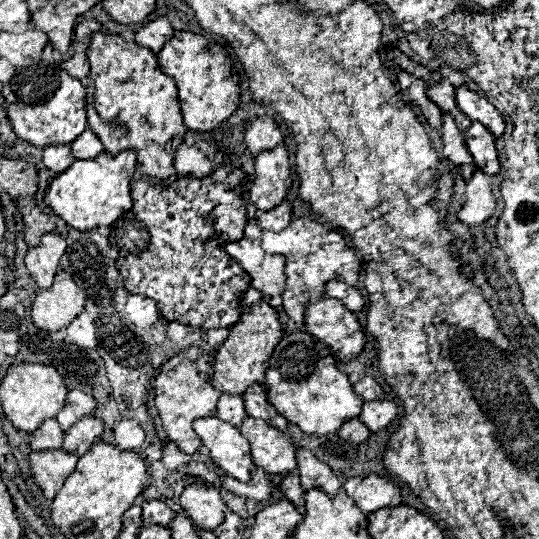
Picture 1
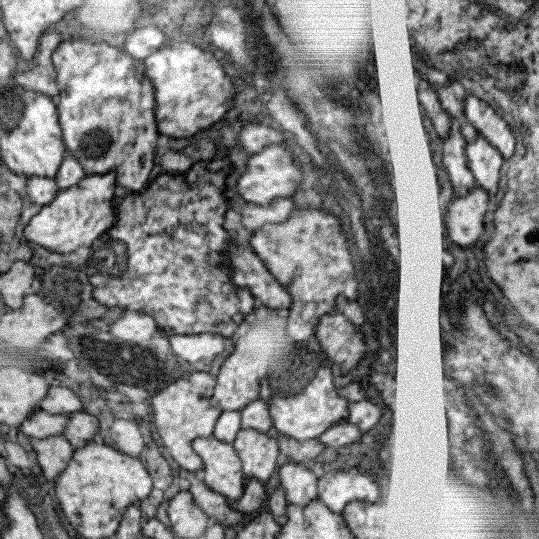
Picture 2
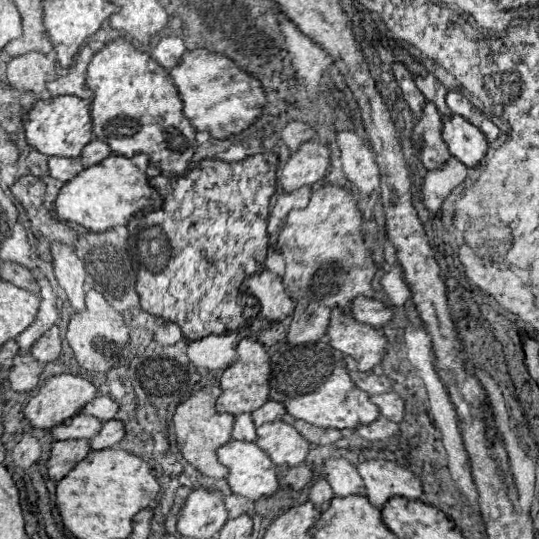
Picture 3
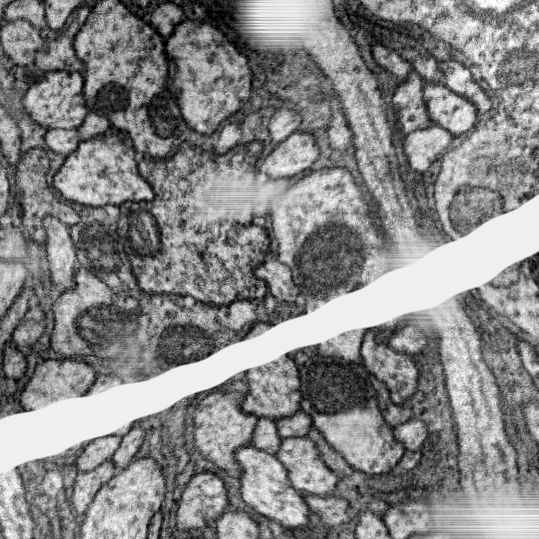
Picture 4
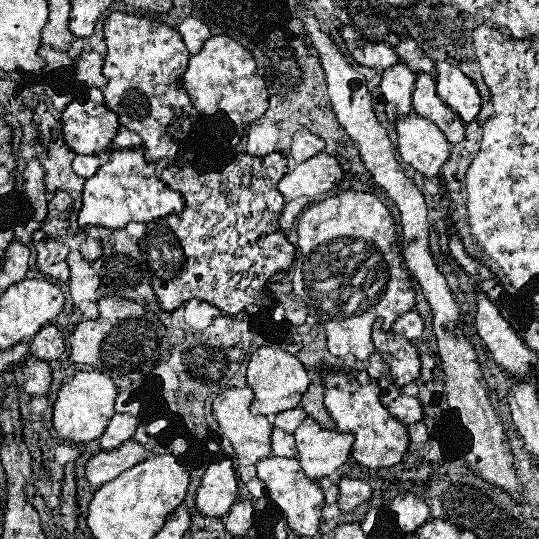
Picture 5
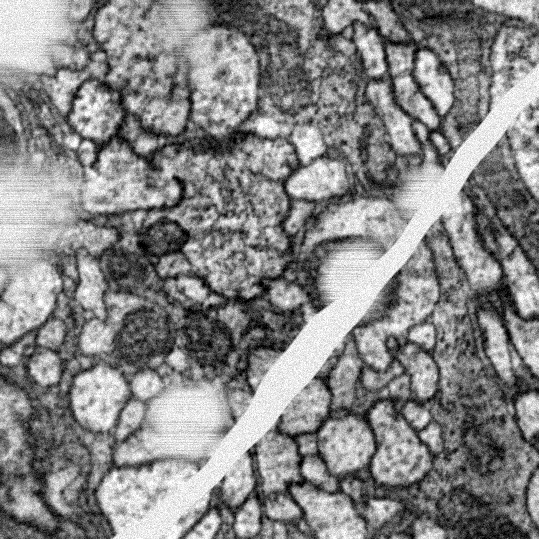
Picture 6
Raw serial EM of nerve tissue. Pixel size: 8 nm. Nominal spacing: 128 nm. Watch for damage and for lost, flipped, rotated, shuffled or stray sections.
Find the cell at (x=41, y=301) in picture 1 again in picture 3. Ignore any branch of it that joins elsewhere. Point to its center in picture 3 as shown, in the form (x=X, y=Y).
(x=98, y=341)

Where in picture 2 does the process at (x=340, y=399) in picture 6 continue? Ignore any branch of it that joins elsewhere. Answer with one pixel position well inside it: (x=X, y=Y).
(x=301, y=452)

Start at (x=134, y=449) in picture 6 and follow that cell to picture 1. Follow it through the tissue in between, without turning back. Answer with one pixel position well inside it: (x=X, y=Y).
(x=50, y=469)

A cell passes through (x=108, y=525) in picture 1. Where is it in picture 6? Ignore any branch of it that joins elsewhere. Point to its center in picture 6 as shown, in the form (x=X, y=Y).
(x=135, y=501)

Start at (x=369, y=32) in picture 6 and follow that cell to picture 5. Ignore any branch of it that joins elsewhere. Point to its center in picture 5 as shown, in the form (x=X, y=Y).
(x=398, y=84)

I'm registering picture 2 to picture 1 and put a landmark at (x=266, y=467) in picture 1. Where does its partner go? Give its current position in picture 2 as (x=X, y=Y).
(x=243, y=477)

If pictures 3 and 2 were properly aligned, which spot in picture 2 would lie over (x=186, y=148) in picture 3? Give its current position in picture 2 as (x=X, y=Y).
(x=151, y=156)

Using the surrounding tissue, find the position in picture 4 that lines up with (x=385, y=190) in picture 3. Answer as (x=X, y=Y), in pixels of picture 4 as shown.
(x=369, y=169)

